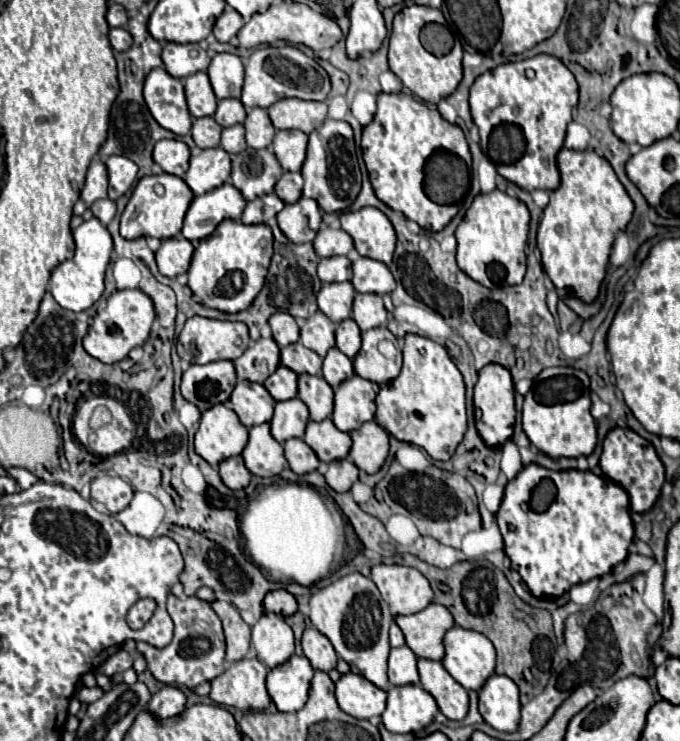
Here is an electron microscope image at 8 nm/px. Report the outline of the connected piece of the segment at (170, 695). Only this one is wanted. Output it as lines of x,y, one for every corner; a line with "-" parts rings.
163,686
157,694
153,694
153,698
149,702
149,712
155,718
165,720
165,718
181,714
183,706
185,706
185,694
179,688

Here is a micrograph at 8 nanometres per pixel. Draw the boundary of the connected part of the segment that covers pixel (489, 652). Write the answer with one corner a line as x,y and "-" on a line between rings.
453,626
445,638
445,670
467,690
479,690
495,670
495,648
479,632

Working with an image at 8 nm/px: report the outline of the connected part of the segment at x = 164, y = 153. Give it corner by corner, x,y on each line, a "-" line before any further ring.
159,140
153,148
153,160
163,168
163,172
185,178
189,168
189,148
181,140

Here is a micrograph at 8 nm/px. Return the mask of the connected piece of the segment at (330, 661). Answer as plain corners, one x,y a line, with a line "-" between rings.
307,628
303,632
301,646
303,646
303,652
305,652
307,660
311,662
311,666
315,670
329,672
331,668
335,668
337,654
335,654
331,642
317,628

